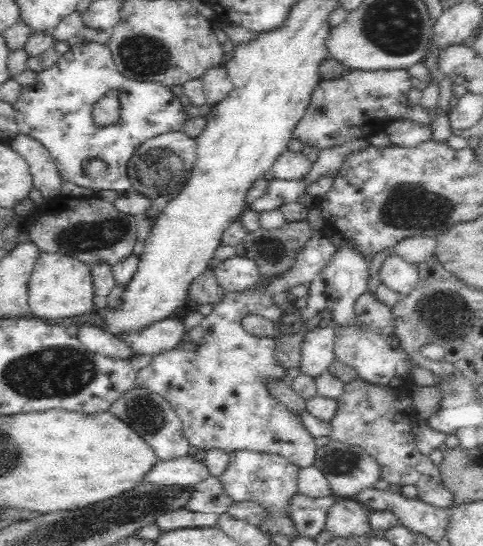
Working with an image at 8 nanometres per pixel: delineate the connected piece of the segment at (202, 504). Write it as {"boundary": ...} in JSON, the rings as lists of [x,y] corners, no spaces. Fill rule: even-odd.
{"boundary":[[[209,476],[194,487],[195,491],[186,503],[186,510],[218,516],[227,513],[228,509],[236,503],[224,492],[220,479],[216,477]]]}

